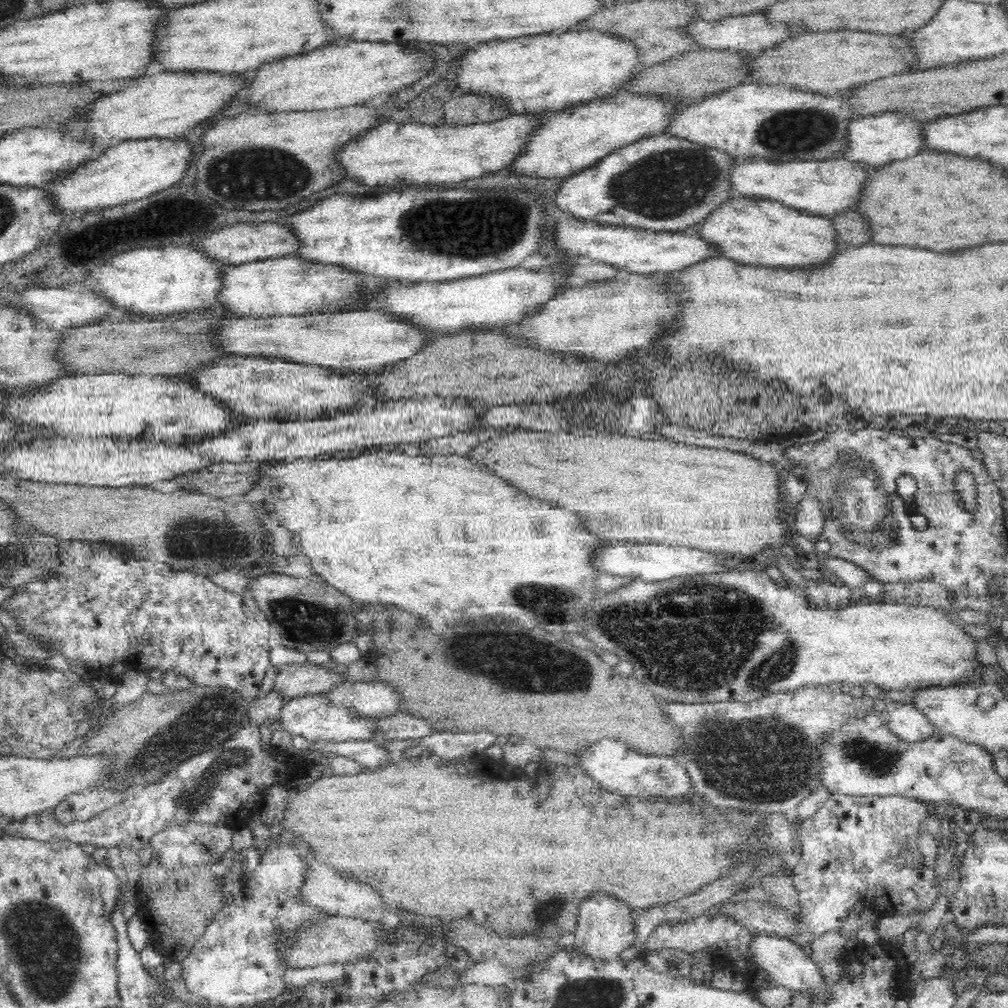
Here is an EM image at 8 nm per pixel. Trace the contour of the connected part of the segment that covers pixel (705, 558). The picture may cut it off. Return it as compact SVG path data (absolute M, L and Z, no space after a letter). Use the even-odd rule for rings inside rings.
M636 543L630 546L630 544L622 544L622 546L608 548L608 552L604 554L598 552L594 558L600 558L600 564L604 564L604 570L610 574L640 578L646 582L662 582L662 580L688 578L688 576L698 576L698 574L720 574L720 572L730 570L730 564L726 564L722 558L716 558L715 553L678 545Z

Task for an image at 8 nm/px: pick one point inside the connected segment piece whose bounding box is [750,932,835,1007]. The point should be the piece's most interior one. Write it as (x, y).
(787, 963)

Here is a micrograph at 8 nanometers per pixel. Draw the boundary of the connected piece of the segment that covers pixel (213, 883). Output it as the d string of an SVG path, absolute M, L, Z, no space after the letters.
M152 856L148 866L140 868L139 875L140 879L136 884L136 914L144 921L153 946L160 951L166 961L178 962L182 965L182 962L190 956L192 948L196 946L198 938L204 936L208 925L224 908L222 877L213 877L210 865L166 867L158 856Z

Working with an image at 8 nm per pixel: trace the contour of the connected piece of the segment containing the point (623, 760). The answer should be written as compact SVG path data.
M602 739L594 747L580 754L578 765L588 771L598 783L620 795L666 795L668 798L681 799L692 794L693 785L684 766L674 758L645 755L634 750L622 739Z

